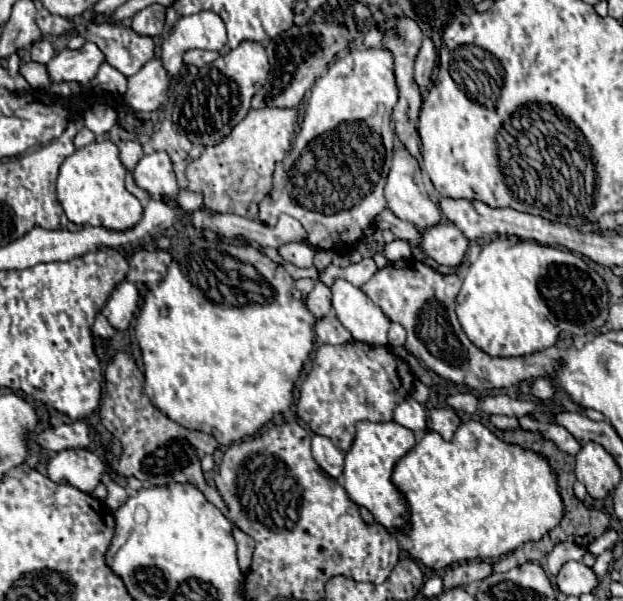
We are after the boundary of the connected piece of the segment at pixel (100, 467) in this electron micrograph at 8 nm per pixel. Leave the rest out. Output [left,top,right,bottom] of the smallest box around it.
[47,448,105,494]

